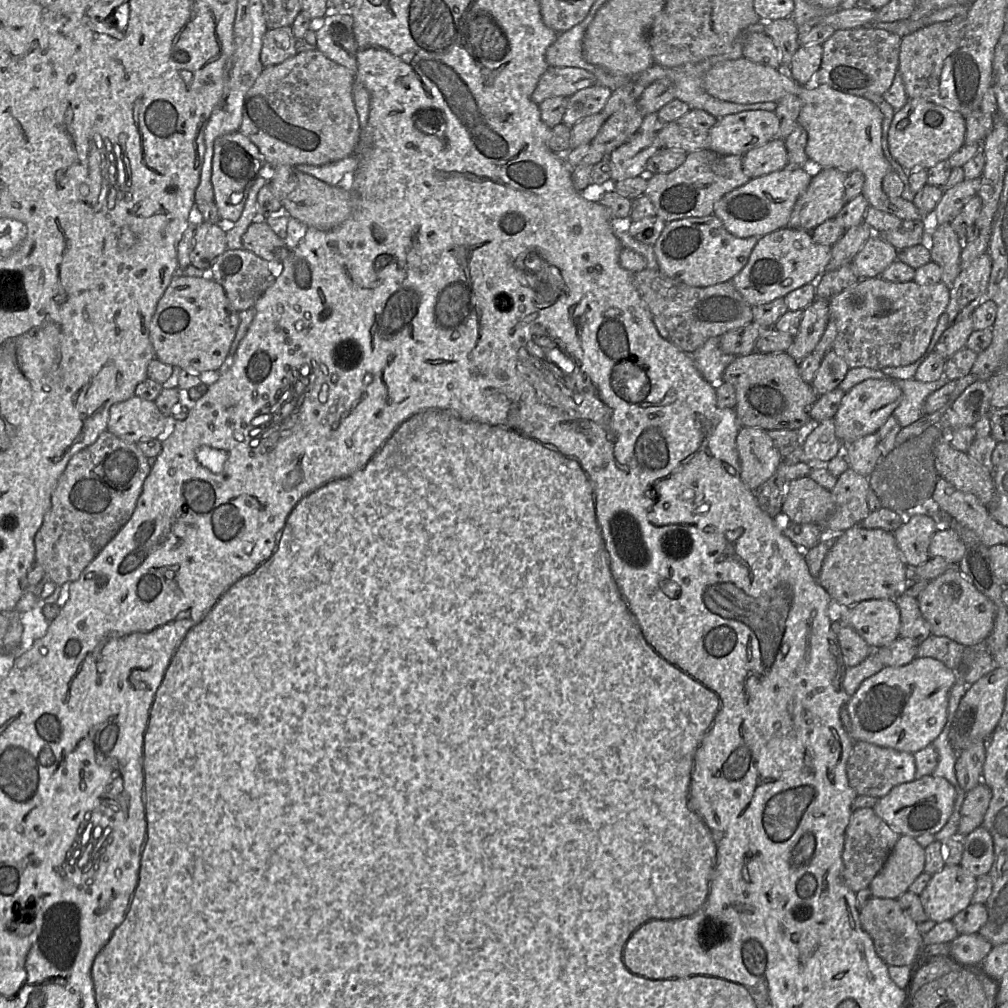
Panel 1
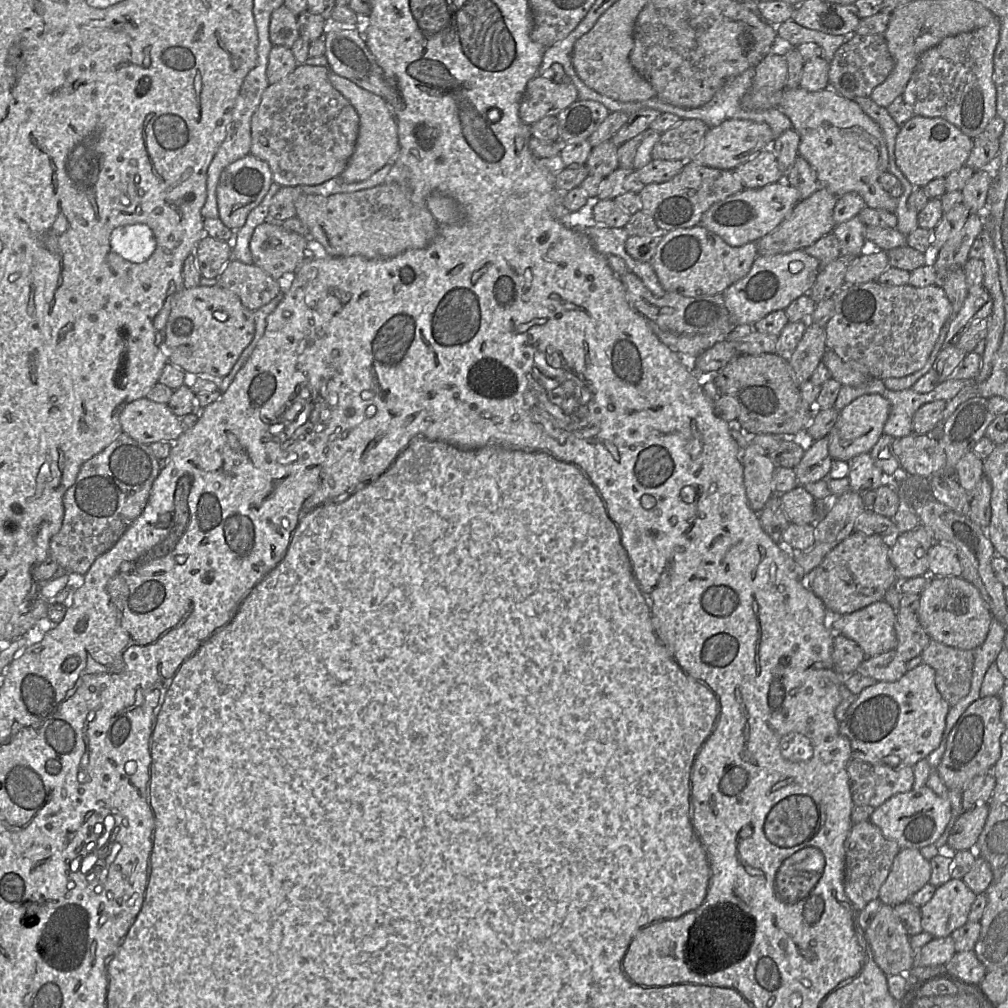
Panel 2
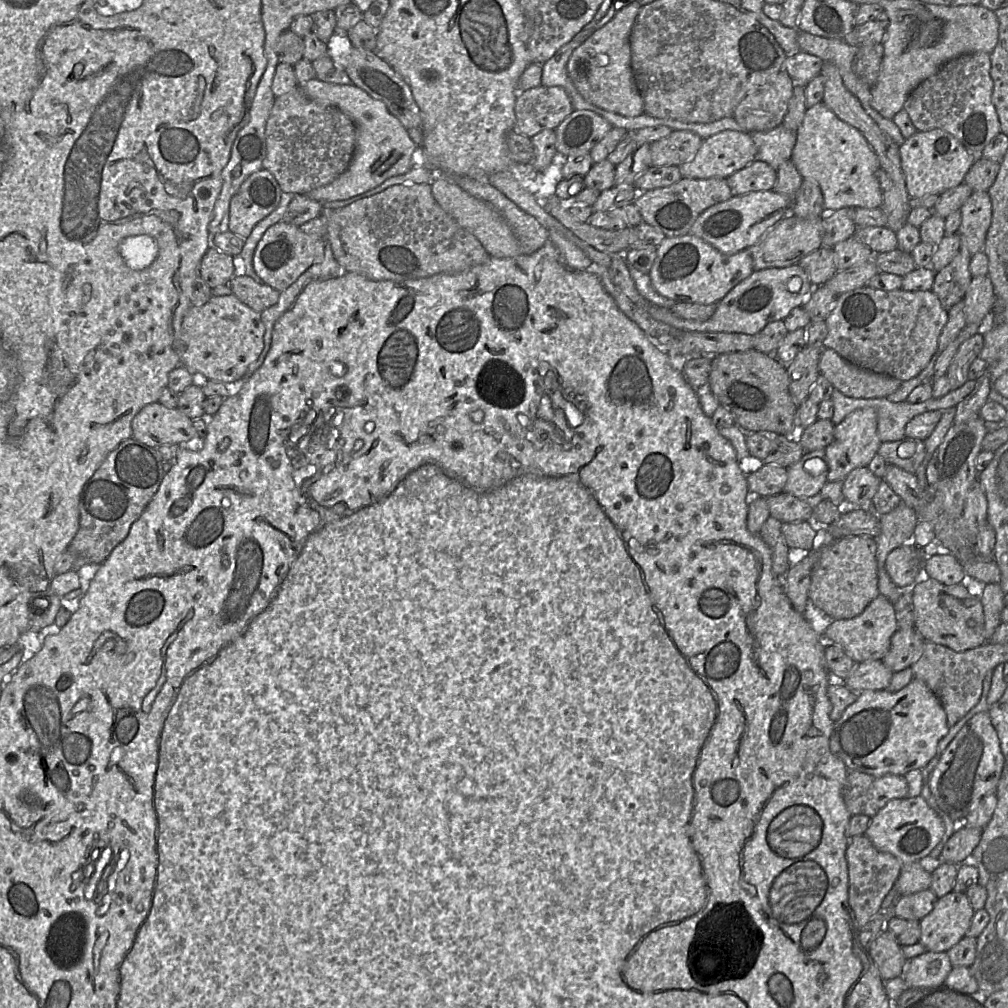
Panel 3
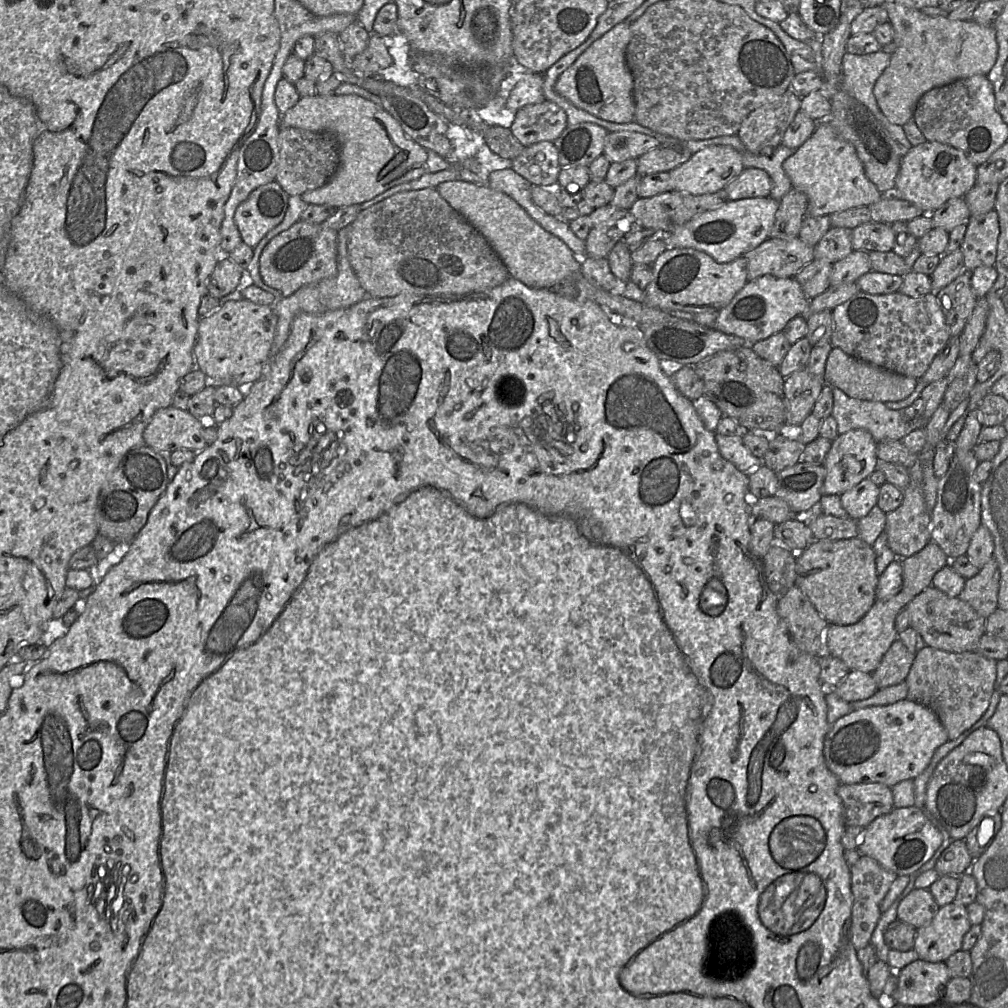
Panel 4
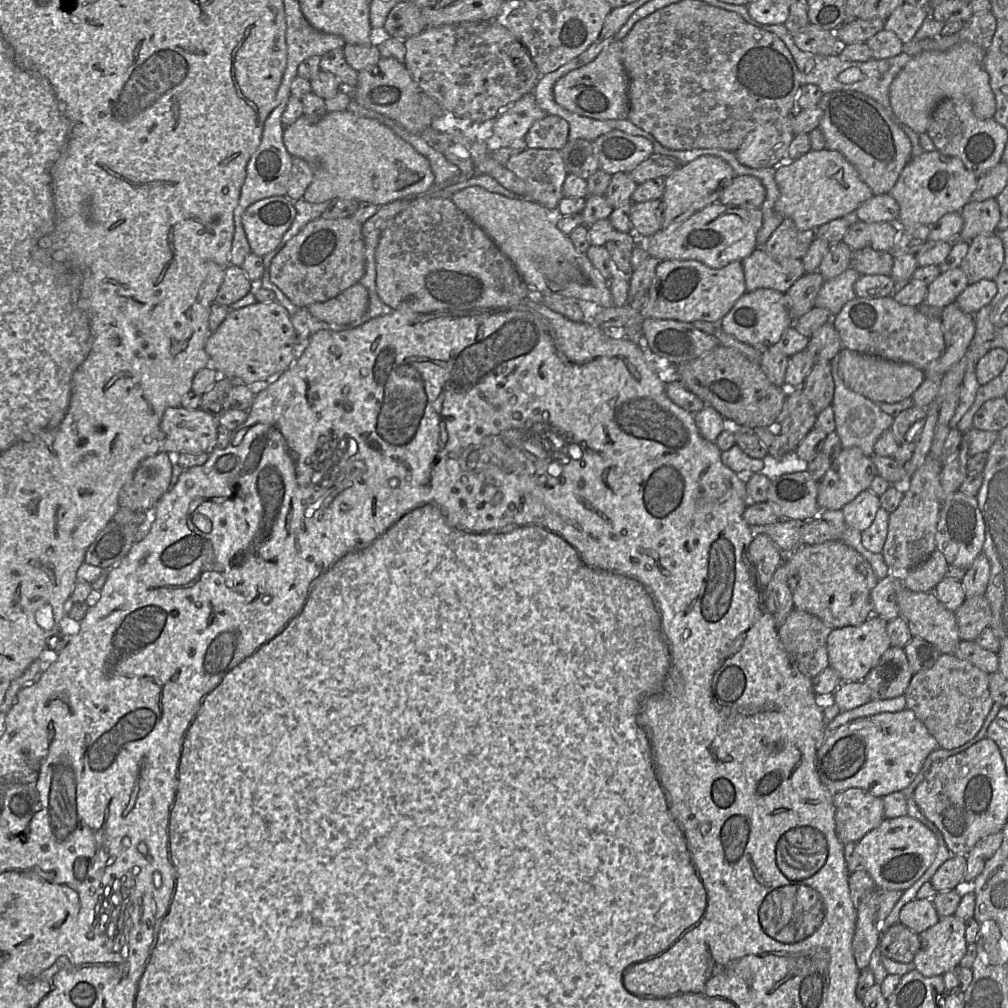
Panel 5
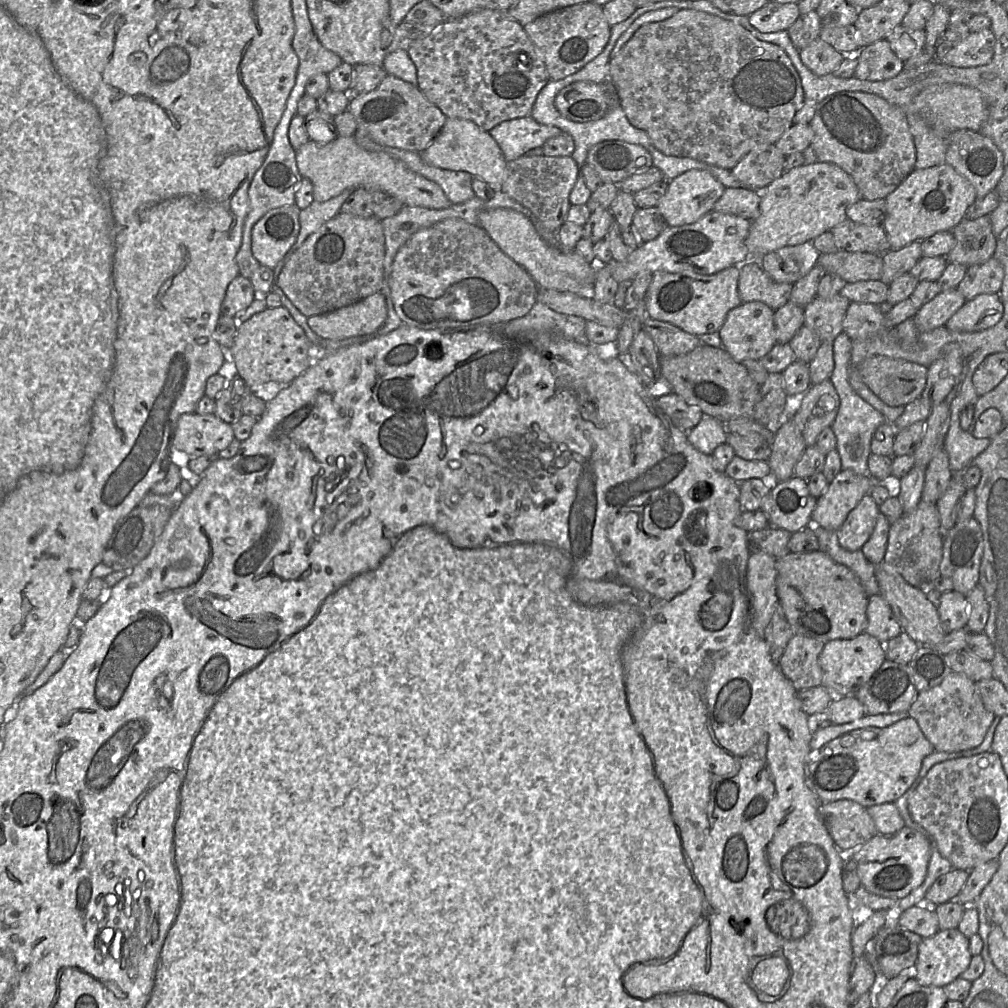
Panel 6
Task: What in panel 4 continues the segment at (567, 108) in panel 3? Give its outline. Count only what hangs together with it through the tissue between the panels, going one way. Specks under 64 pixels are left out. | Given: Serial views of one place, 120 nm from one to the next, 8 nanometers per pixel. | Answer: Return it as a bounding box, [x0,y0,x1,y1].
[509,100,566,147]

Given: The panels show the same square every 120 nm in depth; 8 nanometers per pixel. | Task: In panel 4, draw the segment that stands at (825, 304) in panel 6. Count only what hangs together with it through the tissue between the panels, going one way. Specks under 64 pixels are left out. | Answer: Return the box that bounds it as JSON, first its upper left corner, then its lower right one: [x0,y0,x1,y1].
[830,250,871,286]

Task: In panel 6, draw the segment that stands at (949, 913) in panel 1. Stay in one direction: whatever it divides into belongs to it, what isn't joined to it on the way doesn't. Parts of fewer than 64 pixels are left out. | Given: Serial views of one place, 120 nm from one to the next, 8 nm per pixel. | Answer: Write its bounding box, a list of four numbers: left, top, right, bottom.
[913,928,971,988]

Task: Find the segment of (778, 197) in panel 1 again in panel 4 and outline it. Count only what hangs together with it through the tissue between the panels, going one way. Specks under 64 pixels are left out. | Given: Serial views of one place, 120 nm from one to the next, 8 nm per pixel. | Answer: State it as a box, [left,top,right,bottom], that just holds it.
[663,196,779,263]

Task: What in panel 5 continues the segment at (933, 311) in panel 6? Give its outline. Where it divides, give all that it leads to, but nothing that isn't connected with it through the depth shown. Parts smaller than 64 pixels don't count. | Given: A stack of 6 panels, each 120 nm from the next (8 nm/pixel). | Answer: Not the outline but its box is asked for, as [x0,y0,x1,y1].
[924,266,968,310]

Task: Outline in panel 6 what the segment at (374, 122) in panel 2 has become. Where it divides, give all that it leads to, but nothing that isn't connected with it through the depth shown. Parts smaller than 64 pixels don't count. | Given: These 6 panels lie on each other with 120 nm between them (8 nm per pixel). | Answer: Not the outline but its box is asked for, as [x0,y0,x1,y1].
[296,136,452,209]

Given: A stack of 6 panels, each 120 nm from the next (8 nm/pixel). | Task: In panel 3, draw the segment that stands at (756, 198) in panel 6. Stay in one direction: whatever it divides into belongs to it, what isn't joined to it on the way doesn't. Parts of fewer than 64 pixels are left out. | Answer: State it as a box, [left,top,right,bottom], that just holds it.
[727,160,777,196]

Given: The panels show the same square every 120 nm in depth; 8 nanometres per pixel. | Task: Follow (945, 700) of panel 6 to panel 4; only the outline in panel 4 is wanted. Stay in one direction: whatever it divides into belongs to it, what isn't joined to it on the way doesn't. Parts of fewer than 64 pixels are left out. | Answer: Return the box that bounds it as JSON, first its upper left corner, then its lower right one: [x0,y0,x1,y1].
[905,645,998,740]

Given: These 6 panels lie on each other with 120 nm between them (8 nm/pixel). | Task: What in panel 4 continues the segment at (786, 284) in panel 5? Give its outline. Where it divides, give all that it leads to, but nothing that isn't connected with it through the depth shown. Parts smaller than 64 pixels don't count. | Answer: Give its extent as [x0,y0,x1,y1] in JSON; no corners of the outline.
[744,237,814,280]

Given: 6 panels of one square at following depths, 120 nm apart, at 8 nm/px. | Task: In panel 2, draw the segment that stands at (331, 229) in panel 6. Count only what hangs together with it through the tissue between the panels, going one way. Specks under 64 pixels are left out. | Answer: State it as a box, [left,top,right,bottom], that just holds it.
[249,221,317,281]

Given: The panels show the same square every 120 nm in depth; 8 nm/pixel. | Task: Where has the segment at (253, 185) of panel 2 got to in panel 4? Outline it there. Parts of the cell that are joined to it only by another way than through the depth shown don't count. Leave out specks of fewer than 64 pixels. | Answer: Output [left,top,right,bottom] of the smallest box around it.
[234,180,289,248]

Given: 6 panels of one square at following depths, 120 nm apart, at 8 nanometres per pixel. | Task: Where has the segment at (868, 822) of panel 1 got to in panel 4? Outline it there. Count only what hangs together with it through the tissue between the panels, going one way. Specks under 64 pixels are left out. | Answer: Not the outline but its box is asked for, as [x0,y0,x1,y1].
[850,854,898,951]

